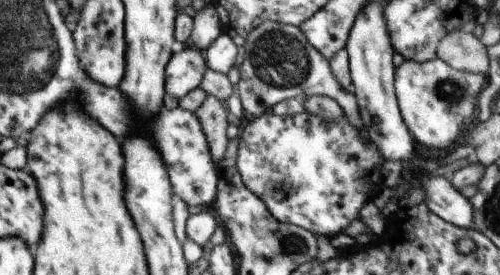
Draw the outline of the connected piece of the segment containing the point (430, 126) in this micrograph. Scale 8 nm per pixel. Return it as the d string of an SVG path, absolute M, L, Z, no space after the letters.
M442 59L432 61L404 61L394 73L394 89L398 97L398 107L404 123L408 125L414 141L424 147L424 151L434 151L440 155L448 153L448 147L458 141L462 131L468 131L474 113L474 95L480 95L484 83L484 73L472 75L472 71L456 71Z

